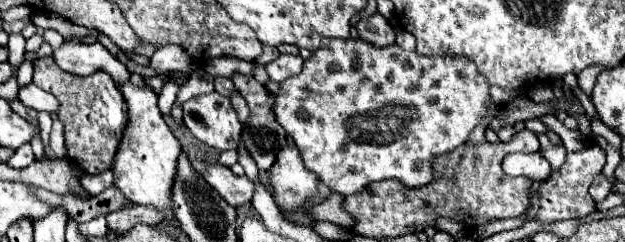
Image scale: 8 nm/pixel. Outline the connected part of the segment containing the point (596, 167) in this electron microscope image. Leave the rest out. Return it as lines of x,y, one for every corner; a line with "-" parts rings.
595,142
587,144
583,150
569,152
565,164
559,170
555,170
545,182
541,182
539,210
535,214
535,220
541,224
553,224
562,220
585,218
591,212
595,212
597,208
595,200
589,194
589,187
594,178
602,172
603,164
605,164
605,150
601,150

